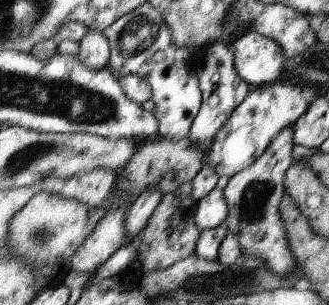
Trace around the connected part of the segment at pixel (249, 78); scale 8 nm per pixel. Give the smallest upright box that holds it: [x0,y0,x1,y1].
[232,30,286,85]

